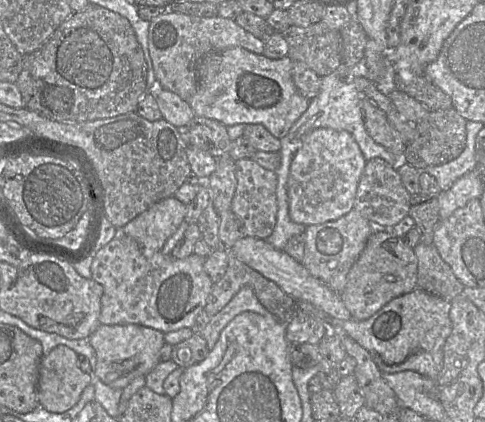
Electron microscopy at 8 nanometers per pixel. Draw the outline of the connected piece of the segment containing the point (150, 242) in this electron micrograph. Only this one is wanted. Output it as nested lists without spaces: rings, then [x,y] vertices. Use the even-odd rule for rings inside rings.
[[[171,196],[153,204],[123,228],[122,233],[132,237],[143,251],[161,251],[167,239],[185,220],[187,205]]]

